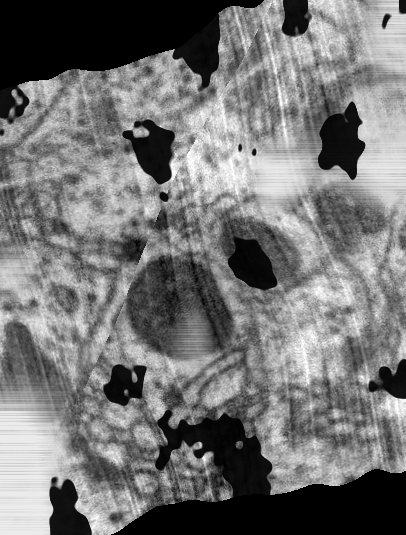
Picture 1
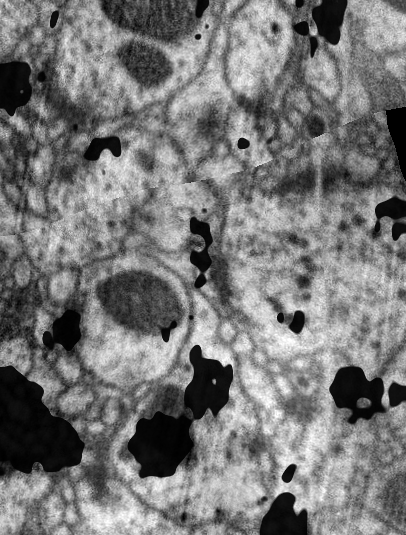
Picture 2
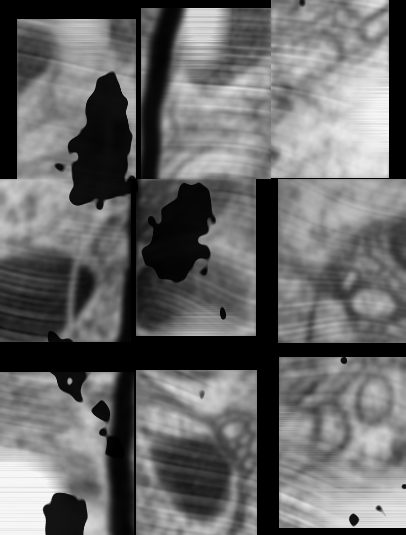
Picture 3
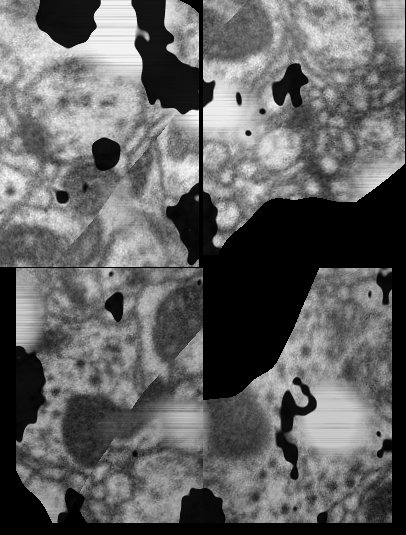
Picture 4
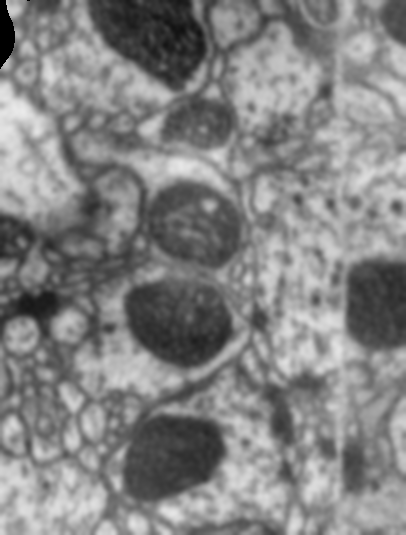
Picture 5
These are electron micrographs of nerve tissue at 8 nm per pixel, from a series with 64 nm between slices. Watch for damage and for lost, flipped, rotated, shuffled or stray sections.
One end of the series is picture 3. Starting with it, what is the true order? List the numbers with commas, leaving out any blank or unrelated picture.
3, 5, 4, 1, 2

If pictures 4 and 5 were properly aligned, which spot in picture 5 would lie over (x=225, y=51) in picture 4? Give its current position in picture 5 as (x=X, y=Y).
(x=147, y=337)

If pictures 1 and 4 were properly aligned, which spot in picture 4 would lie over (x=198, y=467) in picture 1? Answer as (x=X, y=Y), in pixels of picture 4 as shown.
(x=283, y=166)

